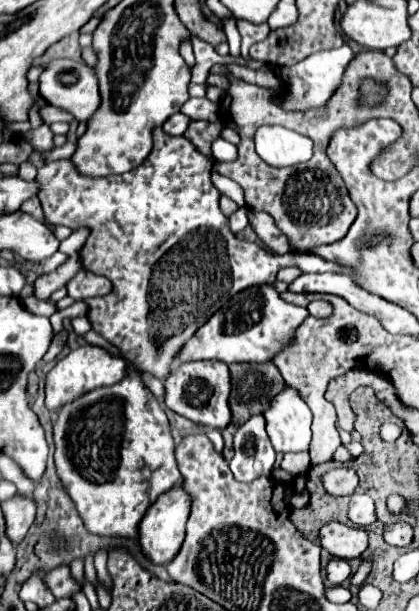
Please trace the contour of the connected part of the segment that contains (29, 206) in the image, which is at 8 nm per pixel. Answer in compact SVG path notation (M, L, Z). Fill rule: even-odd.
M37 196L26 200L20 207L20 210L31 214L35 219L44 223L48 229L53 229L53 225L45 221L40 201Z

